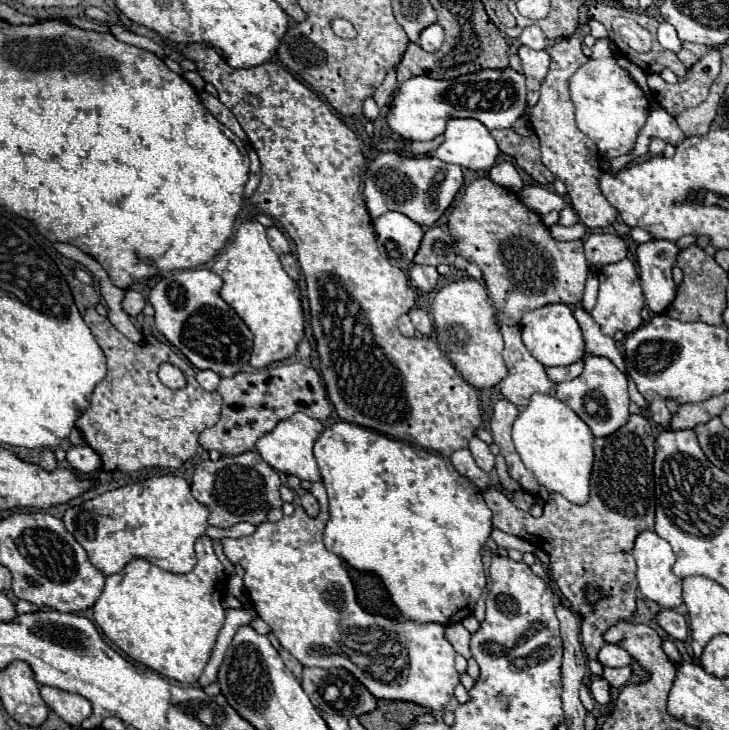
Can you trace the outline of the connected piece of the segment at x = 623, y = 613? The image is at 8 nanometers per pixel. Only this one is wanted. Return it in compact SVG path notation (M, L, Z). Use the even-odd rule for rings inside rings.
M630 416L630 420L616 430L610 436L596 438L594 442L594 470L590 478L590 500L584 506L576 506L568 502L562 494L552 493L549 500L543 506L543 513L540 518L534 518L530 512L524 512L516 508L510 498L498 490L488 488L484 490L484 500L490 506L494 518L494 528L522 537L530 544L544 548L544 552L550 556L552 564L552 578L556 580L560 592L570 602L572 610L582 620L582 648L588 654L588 658L596 658L598 650L606 644L604 632L618 622L626 620L630 622L636 614L636 562L632 558L634 540L642 530L650 530L654 526L654 472L652 472L652 458L654 458L654 428L644 416ZM584 586L598 586L604 596L598 602L590 602L584 598Z

